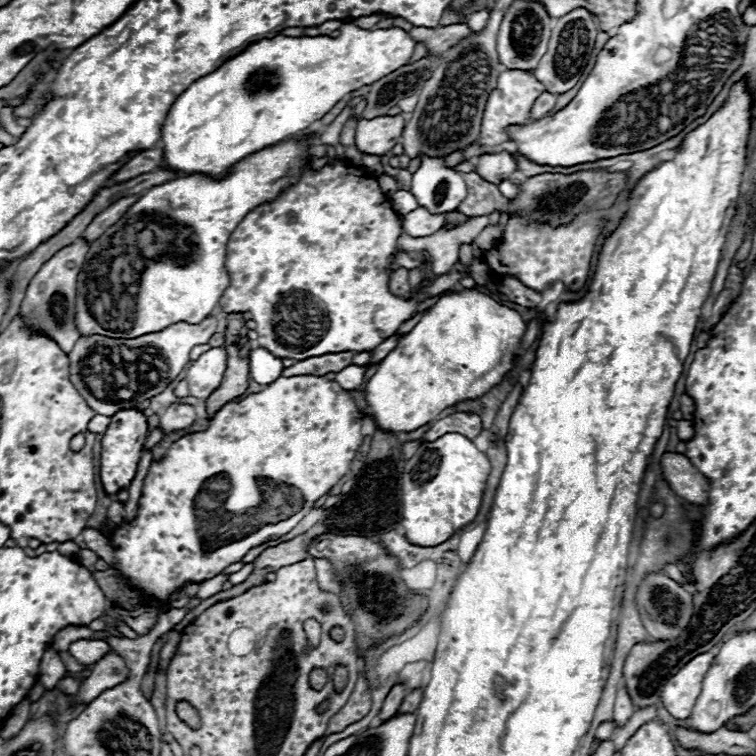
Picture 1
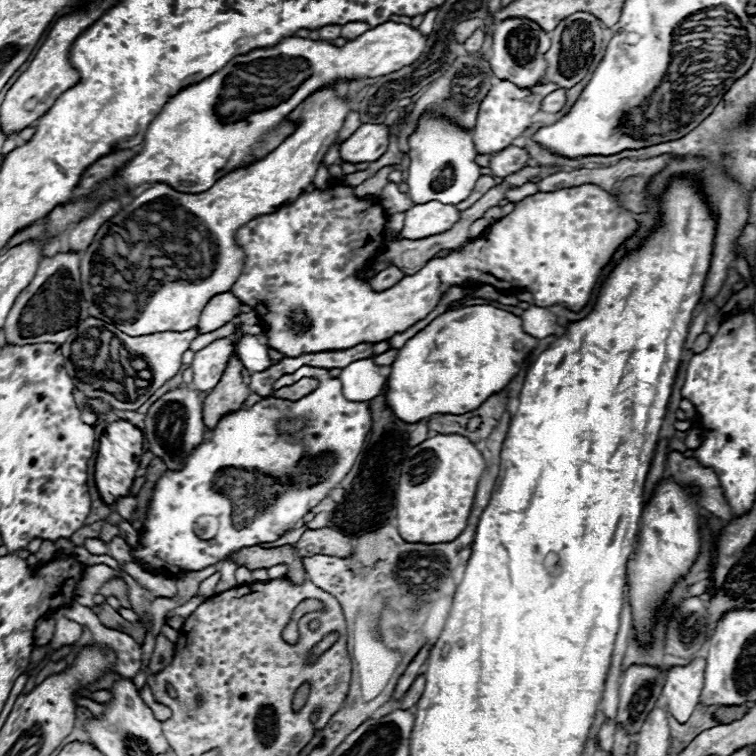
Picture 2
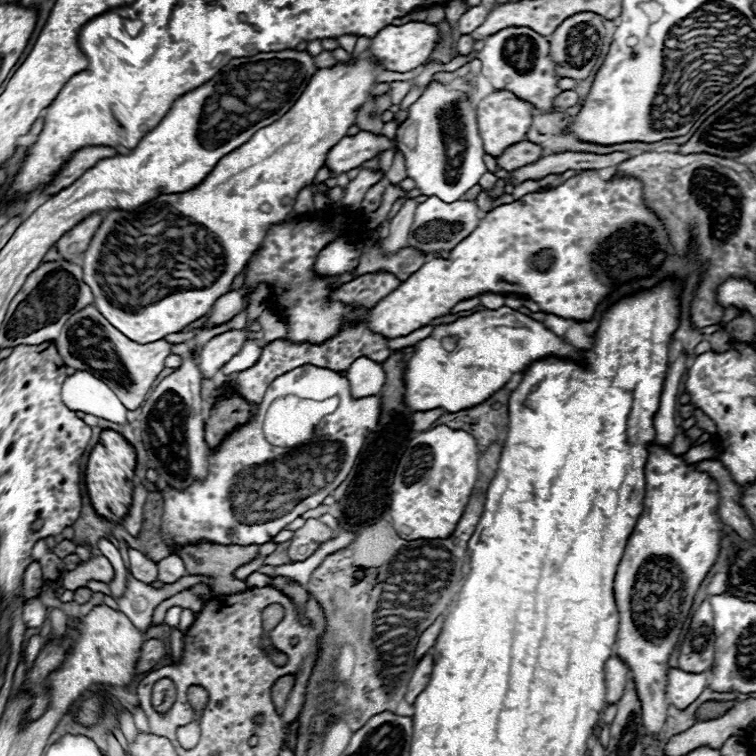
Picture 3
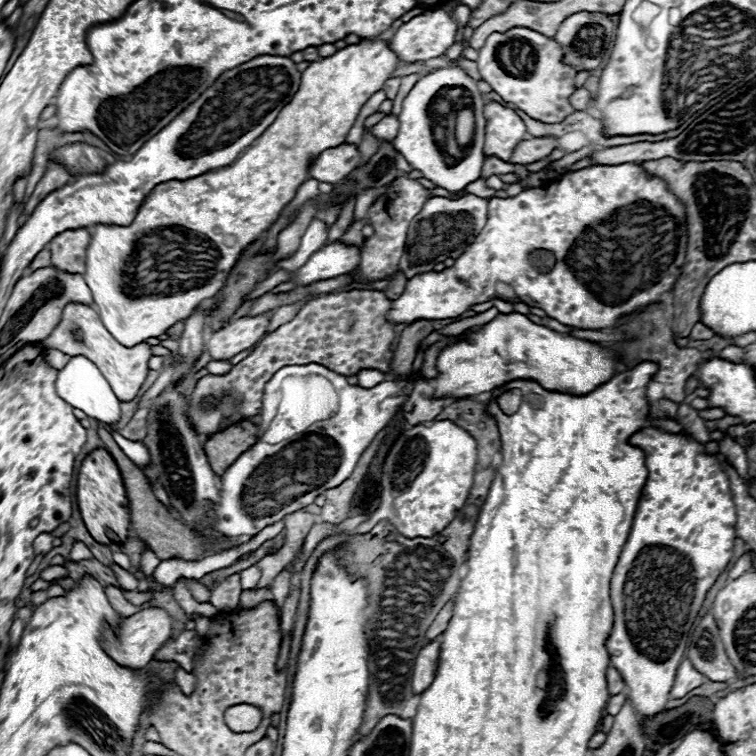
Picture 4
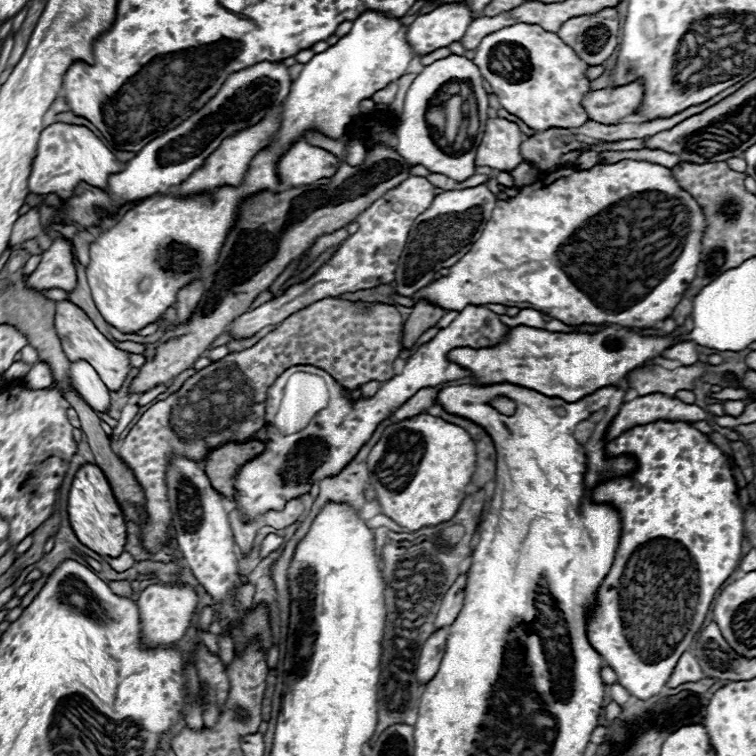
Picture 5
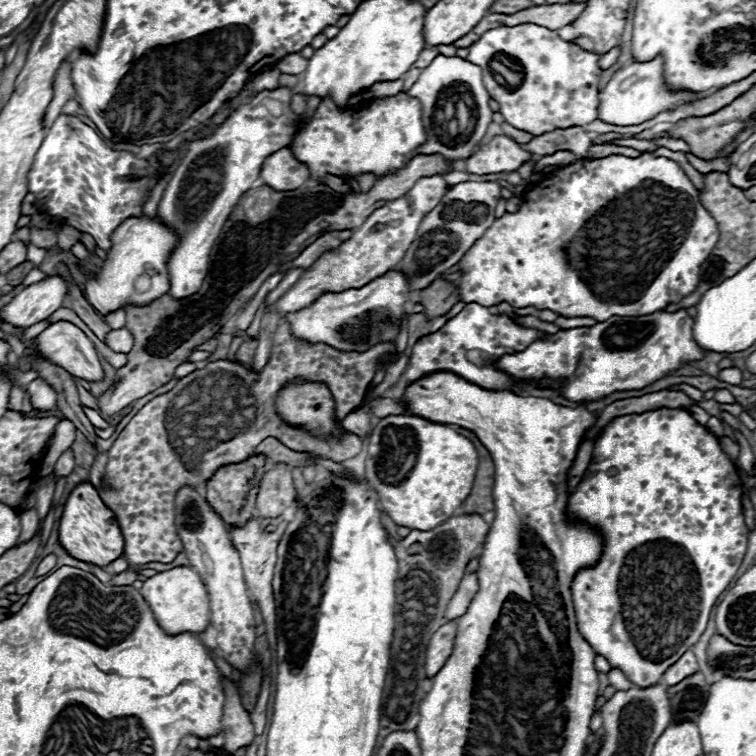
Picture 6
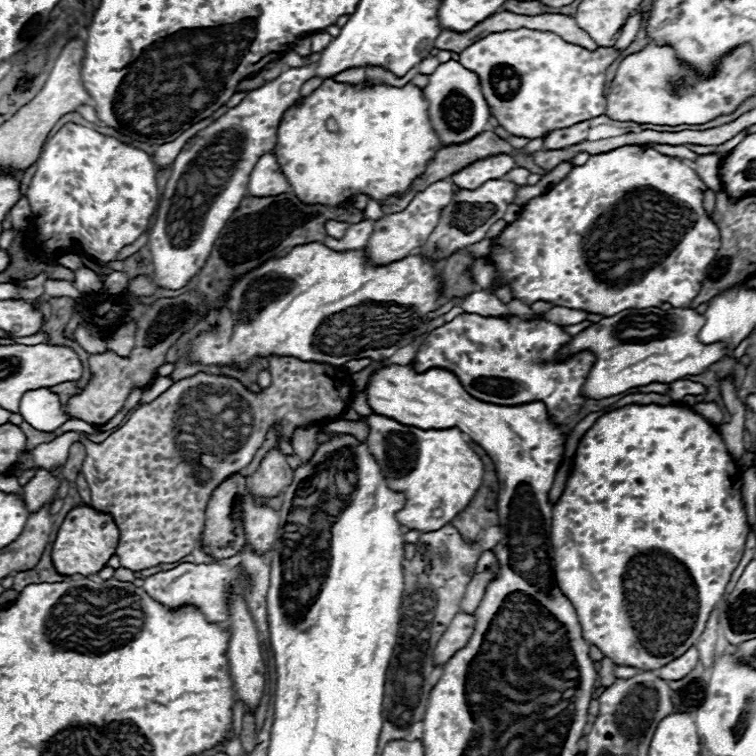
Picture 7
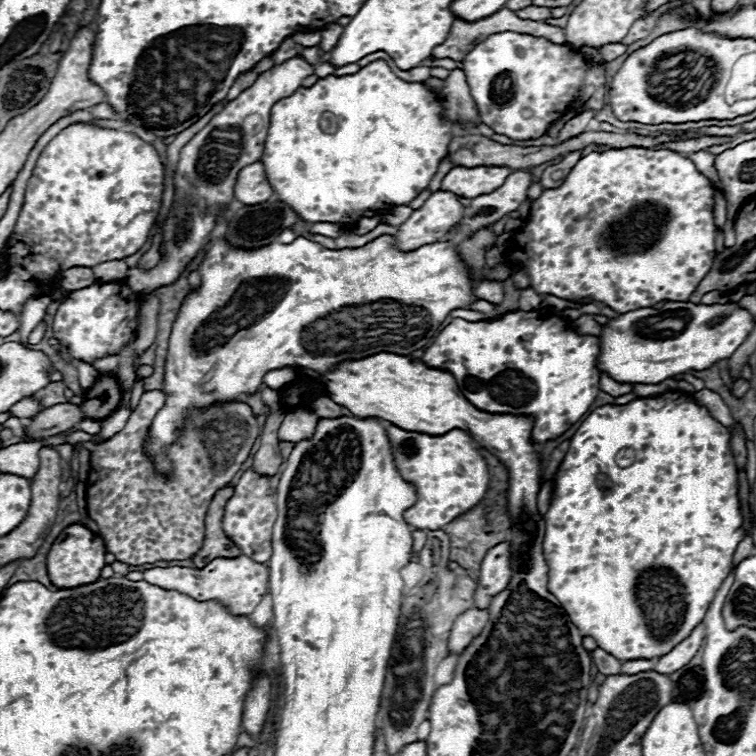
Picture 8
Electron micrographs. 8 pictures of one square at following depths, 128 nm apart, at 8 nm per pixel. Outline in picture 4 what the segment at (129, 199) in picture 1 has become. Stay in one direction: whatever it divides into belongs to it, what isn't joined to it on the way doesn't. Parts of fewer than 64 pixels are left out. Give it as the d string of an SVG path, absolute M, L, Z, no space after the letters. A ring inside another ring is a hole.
M86 228L60 232L48 244L48 250L52 256L50 266L64 272L84 274L84 256L86 256L88 242L90 242L90 234Z

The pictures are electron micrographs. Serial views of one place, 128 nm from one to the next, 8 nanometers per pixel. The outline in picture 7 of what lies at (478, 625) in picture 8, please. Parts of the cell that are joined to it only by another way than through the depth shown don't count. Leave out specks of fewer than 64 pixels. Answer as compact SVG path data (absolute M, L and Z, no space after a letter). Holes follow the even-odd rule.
M456 614L436 646L436 652L434 652L436 664L446 664L446 660L454 656L458 648L464 648L472 632L474 632L474 614Z

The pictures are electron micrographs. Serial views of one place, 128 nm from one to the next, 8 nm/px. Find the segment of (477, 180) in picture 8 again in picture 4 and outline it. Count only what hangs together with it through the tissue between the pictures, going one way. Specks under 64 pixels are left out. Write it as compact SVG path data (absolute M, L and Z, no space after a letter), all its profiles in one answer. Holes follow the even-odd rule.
M496 102L484 106L486 116L486 142L484 156L496 156L504 162L510 162L510 156L518 142L526 136L526 126L520 116Z

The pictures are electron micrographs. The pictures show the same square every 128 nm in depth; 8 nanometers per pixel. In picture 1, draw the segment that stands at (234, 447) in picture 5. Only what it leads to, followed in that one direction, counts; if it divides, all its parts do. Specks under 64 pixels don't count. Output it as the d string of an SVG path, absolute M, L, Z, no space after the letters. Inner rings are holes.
M226 344L228 352L228 366L222 378L222 384L206 398L206 414L208 418L214 416L224 404L230 400L242 396L248 388L248 376L250 376L250 366L248 366L248 346L238 346L238 344Z

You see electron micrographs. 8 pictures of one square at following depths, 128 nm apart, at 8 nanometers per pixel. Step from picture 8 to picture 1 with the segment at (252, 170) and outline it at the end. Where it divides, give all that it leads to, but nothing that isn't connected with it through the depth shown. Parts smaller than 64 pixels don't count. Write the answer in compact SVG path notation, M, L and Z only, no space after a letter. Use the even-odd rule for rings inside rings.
M380 116L374 120L360 120L356 126L356 148L362 154L384 156L388 154L402 138L404 128L402 116Z

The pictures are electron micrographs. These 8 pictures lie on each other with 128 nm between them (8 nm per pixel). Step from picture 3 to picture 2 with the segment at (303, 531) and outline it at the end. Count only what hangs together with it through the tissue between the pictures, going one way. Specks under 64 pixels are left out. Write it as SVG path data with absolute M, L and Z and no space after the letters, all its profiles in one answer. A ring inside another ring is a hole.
M332 528L306 530L302 538L296 542L296 548L302 558L310 558L312 554L330 554L344 558L352 552L348 538Z

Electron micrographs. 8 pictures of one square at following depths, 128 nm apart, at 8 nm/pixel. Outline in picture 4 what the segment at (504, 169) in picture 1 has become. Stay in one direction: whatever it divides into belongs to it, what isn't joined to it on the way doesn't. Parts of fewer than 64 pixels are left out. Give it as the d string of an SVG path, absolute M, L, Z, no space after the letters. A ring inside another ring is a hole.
M542 136L542 138L522 140L514 148L510 162L512 164L532 164L532 162L538 162L538 160L546 160L556 146L558 146L556 136Z

